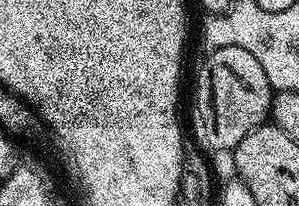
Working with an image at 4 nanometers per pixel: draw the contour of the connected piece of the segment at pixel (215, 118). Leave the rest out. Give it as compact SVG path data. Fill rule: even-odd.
M228 46L214 50L208 56L210 58L197 70L197 99L193 102L193 138L202 151L229 152L239 144L239 140L243 140L243 136L247 136L270 117L275 87L267 80L267 72L263 72L259 60L255 60L255 56L247 52L247 48Z

